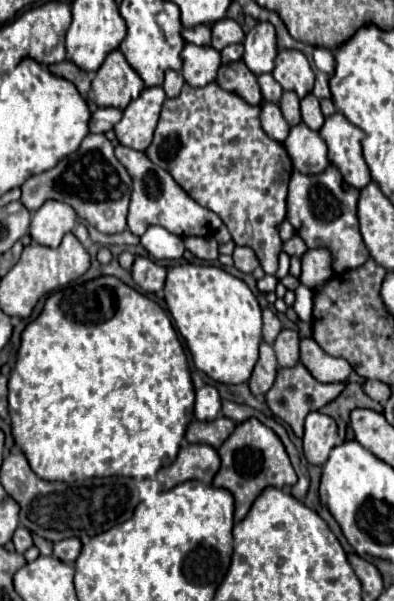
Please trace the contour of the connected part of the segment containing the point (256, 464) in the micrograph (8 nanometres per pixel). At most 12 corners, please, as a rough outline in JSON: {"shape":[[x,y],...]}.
{"shape":[[256,418],[220,446],[214,486],[236,522],[268,486],[296,484],[284,444]]}

